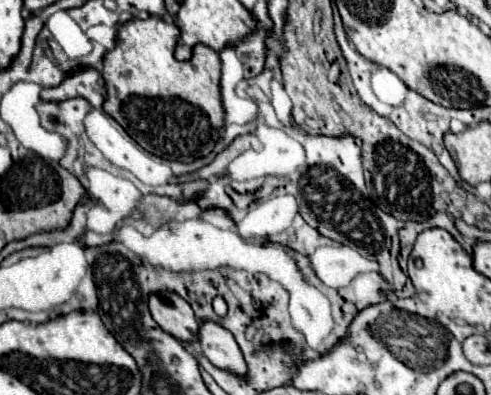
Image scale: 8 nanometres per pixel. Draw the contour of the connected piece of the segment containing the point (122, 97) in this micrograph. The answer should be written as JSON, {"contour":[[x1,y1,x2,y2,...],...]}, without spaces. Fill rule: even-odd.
{"contour":[[134,17,120,27,118,45,104,57,102,75,108,91,104,111,152,155,192,163,214,149,224,125,220,57,216,51,196,45,190,61,178,61,174,57,178,39,178,27,158,17]]}

